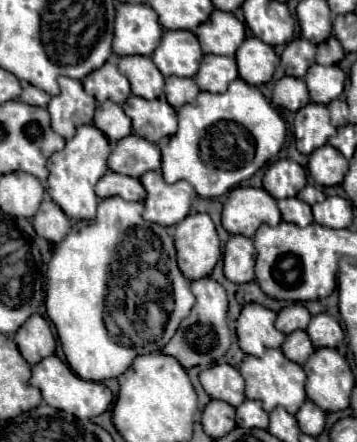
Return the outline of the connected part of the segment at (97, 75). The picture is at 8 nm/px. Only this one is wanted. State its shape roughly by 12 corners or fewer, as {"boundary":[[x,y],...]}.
{"boundary":[[111,62],[83,78],[97,102],[123,104],[131,96],[127,78]]}

